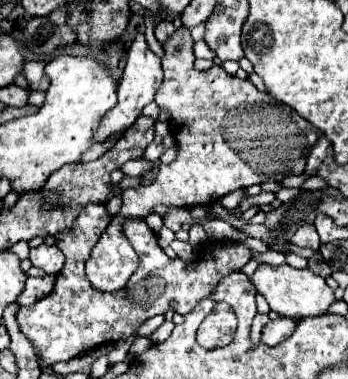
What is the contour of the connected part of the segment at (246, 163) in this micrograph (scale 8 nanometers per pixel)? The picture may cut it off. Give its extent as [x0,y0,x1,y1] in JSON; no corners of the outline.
[86,27,322,293]

